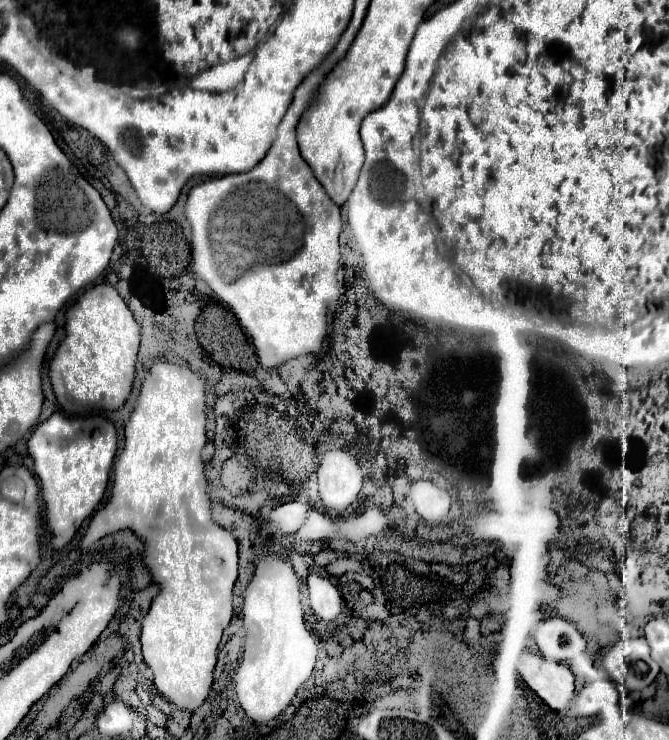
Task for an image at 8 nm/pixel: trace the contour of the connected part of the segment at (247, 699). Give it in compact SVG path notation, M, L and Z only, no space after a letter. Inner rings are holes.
M265 550L259 554L255 562L255 576L249 582L245 590L245 602L243 602L243 628L247 634L245 642L245 654L243 662L239 664L235 672L235 692L241 702L241 708L245 714L255 720L255 722L269 722L275 716L279 716L293 700L297 694L299 686L311 676L317 650L319 650L319 640L313 632L307 630L305 618L303 618L303 606L299 600L299 586L297 586L297 576L289 564L289 560L283 554L275 554L271 550Z

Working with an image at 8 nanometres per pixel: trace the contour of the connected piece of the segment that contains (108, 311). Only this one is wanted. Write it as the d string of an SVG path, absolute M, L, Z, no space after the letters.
M97 284L79 296L65 318L65 340L49 366L59 406L71 414L121 408L133 386L141 340L141 326L135 322L133 312L111 284Z

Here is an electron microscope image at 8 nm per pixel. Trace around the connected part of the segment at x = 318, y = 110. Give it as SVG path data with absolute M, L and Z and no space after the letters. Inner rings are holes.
M359 32L345 60L341 60L321 84L313 106L303 114L297 126L301 156L337 206L343 206L349 198L365 160L359 124L365 114L381 108L389 100L405 68L405 56L413 36L415 32Z

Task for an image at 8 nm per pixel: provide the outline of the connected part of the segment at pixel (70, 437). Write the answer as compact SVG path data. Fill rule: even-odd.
M55 412L33 430L27 448L35 462L35 474L41 480L49 530L53 532L51 544L53 548L63 548L71 542L83 520L93 514L107 490L109 472L117 452L115 426L103 416L83 418Z

